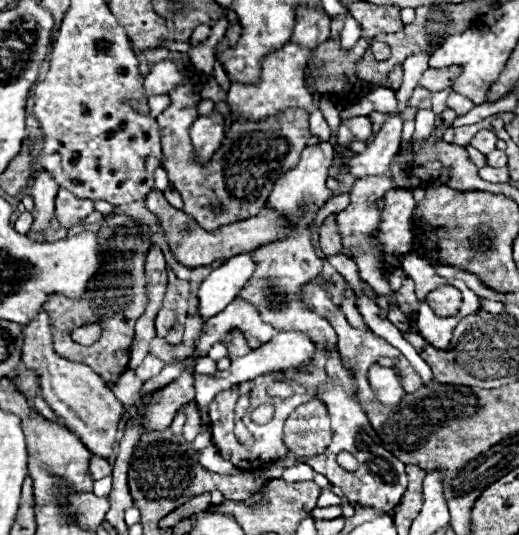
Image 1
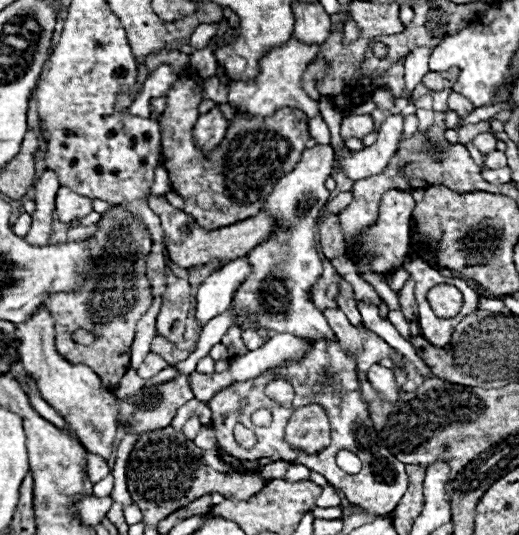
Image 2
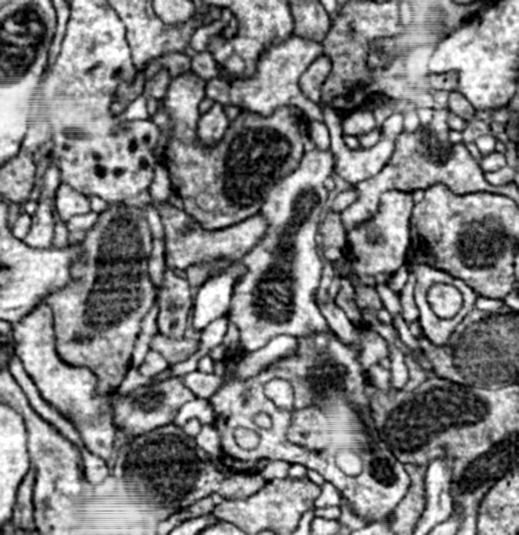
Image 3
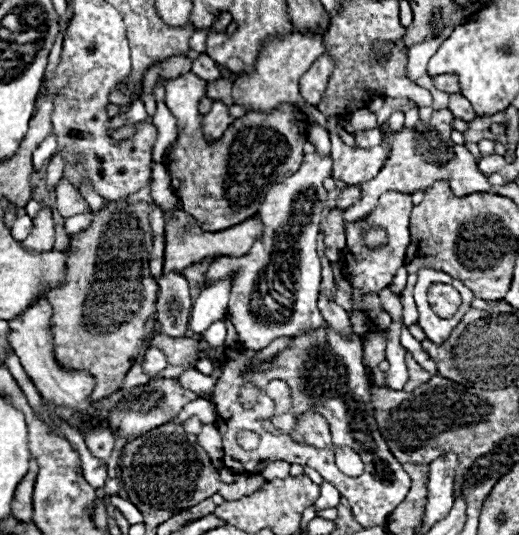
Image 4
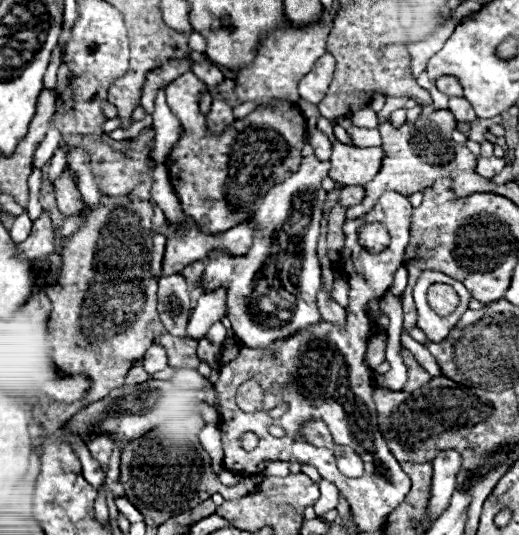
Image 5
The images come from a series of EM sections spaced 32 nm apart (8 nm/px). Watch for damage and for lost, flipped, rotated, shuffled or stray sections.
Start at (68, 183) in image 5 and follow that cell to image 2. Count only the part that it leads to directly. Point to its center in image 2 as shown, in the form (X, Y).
(70, 205)

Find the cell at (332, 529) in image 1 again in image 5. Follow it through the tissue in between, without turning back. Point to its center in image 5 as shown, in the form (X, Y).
(312, 528)

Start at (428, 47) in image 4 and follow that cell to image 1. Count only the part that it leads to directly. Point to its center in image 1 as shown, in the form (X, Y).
(417, 64)

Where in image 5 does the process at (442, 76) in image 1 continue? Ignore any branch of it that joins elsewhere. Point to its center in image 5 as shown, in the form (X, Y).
(447, 85)

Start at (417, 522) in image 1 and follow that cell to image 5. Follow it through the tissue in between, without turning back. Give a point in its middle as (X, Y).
(448, 464)

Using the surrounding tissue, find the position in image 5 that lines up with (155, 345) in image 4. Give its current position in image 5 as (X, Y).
(155, 345)

